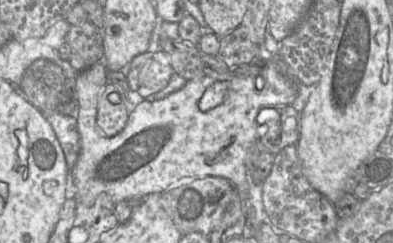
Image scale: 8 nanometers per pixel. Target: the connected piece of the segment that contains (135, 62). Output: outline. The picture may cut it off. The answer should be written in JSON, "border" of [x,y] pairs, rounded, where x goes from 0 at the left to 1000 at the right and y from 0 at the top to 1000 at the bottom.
{"border":[[[389,193],[336,243],[321,313],[331,366],[372,407],[417,366],[443,300],[427,222]]]}

